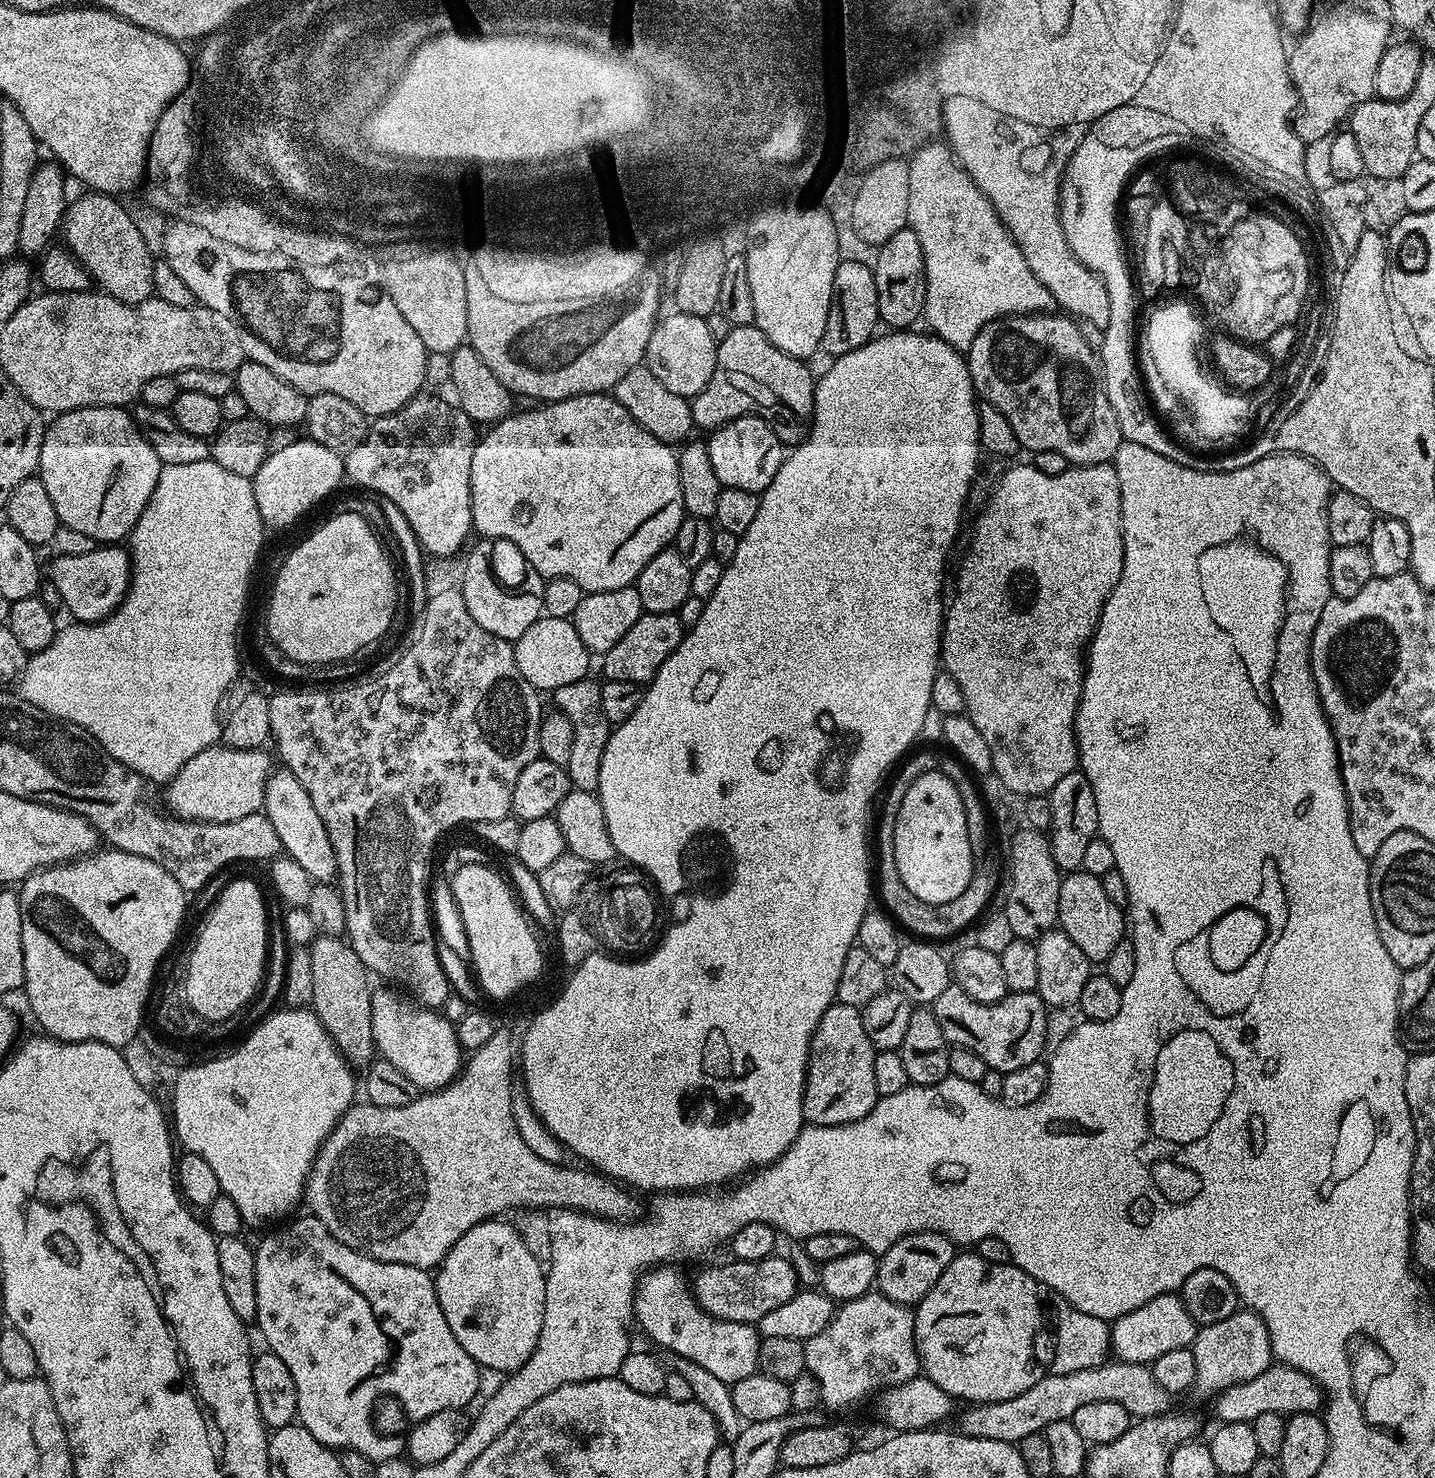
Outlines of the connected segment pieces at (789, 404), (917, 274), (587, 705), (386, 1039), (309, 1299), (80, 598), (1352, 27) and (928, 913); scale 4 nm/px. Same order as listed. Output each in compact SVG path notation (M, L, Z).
M752 324L734 326L726 338L716 345L716 365L714 374L710 374L710 382L696 396L691 397L692 423L697 429L715 430L728 424L739 416L761 416L774 430L774 434L785 446L801 444L808 434L812 422L812 407L816 393L816 380L810 374L807 363L803 359L778 350L762 334L762 330Z
M908 226L898 230L894 238L879 245L876 267L872 269L878 286L878 314L881 321L892 330L908 330L924 315L924 299L927 290L927 274L924 269L922 245Z
M585 678L578 682L570 682L570 686L558 686L551 693L555 711L566 717L572 727L574 742L570 749L570 762L566 765L571 787L578 792L596 792L598 786L598 770L602 770L602 754L606 750L610 725L606 714L602 714L602 698L600 684Z
M377 987L372 993L370 1018L377 1053L397 1067L417 1089L444 1088L462 1071L462 1049L456 1037L456 1025L439 1011L425 1008L388 988Z
M304 1214L301 1220L287 1224L280 1226L285 1228L277 1227L272 1230L277 1232L270 1233L260 1245L257 1243L254 1248L256 1285L258 1286L258 1314L254 1324L255 1327L260 1327L260 1332L268 1343L265 1344L267 1351L282 1358L282 1363L294 1377L294 1387L298 1390L296 1415L300 1425L310 1430L310 1434L314 1434L314 1438L318 1438L318 1442L322 1442L328 1448L333 1450L349 1448L374 1462L379 1462L401 1455L406 1448L408 1431L418 1422L430 1418L430 1414L438 1414L438 1410L451 1408L467 1409L468 1403L475 1398L476 1391L480 1388L482 1369L474 1362L474 1358L470 1358L470 1354L466 1354L466 1350L462 1350L462 1346L458 1346L458 1338L454 1338L450 1325L446 1323L446 1314L442 1314L442 1306L438 1306L435 1279L423 1268L382 1262L372 1256L355 1252L350 1246L338 1242L338 1238L334 1238L330 1230L326 1230L326 1226L322 1226L322 1222L311 1214Z
M119 545L98 546L88 554L55 555L47 567L51 584L62 594L63 607L68 608L72 618L79 623L96 623L104 620L120 607L128 592L131 580L131 555Z
M1344 4L1341 8L1326 13L1321 20L1319 17L1308 31L1297 39L1300 41L1293 48L1291 45L1288 52L1288 73L1296 88L1299 104L1294 116L1294 127L1298 138L1306 146L1318 142L1319 139L1331 137L1332 131L1339 124L1341 127L1358 105L1369 103L1376 96L1374 74L1378 74L1378 62L1382 62L1382 54L1390 43L1390 24L1383 15L1381 16L1360 4Z
M984 868L975 875L970 882L970 886L966 886L966 890L962 890L962 894L958 894L958 898L954 898L950 902L942 902L941 904L931 904L930 902L922 902L922 898L914 898L914 894L910 894L910 890L906 890L906 882L902 882L902 874L896 876L896 880L888 880L888 888L878 890L878 900L883 907L892 904L892 908L887 912L897 925L905 933L913 932L913 937L923 938L928 942L941 942L947 936L956 936L963 928L971 929L989 911L988 903L992 900L992 895L996 892L996 876L990 869Z

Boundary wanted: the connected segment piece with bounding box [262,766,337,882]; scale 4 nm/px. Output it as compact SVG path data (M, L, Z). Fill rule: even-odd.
M277 767L268 777L262 811L268 817L270 826L274 826L274 834L278 834L281 849L291 860L298 862L306 874L310 874L313 882L332 882L337 879L336 855L330 834L326 834L322 818L318 818L318 810L314 810L310 794L306 794L302 782L298 782L288 768Z

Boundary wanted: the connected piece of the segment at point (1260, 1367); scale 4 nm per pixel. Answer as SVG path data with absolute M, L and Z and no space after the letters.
M1238 1310L1223 1322L1203 1325L1197 1331L1191 1349L1196 1363L1195 1387L1211 1394L1219 1394L1230 1386L1250 1382L1250 1378L1258 1378L1258 1374L1274 1363L1270 1334L1260 1315L1251 1310Z

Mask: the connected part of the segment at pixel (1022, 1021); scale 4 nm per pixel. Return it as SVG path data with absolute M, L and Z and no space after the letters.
M949 982L946 990L942 990L942 994L938 994L936 1001L931 1004L930 1010L934 1018L938 1018L938 1026L942 1026L942 1034L948 1040L949 1045L974 1050L974 1054L978 1054L978 1058L982 1058L982 1062L986 1062L988 1068L1002 1073L1019 1070L1021 1066L1041 1059L1040 1051L1043 1050L1044 1043L1048 1040L1050 1009L1036 992L1009 992L998 1002L983 1004L974 1002L974 998L966 994L966 990L962 990L954 982Z

